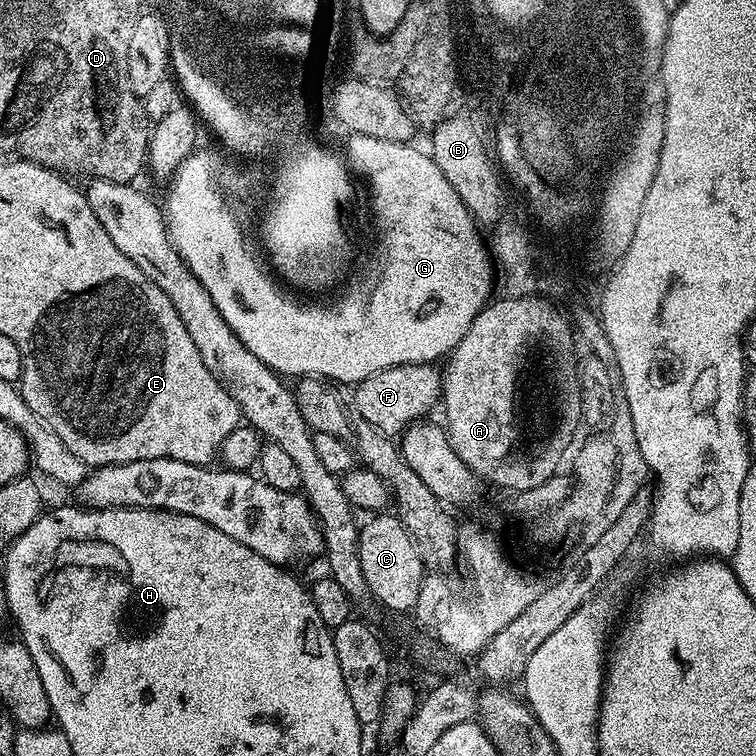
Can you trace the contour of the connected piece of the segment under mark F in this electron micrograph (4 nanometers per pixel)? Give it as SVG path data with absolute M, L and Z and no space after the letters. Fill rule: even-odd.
M403 364L388 367L370 375L355 387L352 394L355 407L366 422L387 436L403 433L408 424L419 421L441 399L443 373L432 364Z

